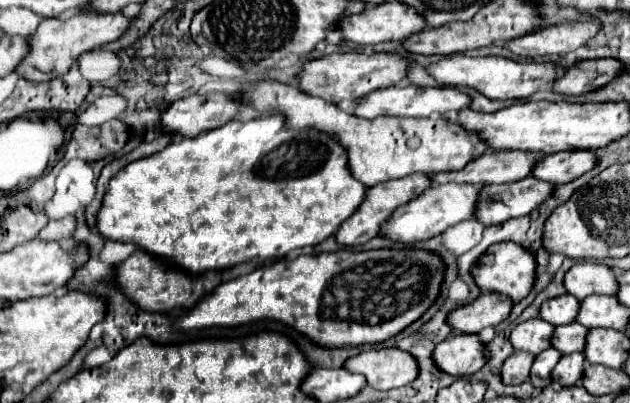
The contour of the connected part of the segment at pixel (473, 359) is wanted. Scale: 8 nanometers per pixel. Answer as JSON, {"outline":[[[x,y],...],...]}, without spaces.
{"outline":[[[456,335],[436,345],[432,351],[432,361],[442,373],[466,377],[482,369],[486,363],[484,345],[476,335]]]}

